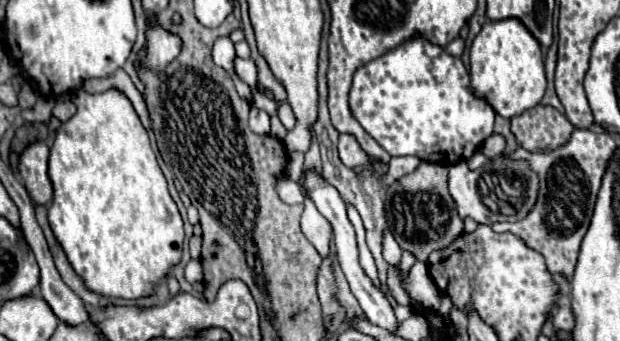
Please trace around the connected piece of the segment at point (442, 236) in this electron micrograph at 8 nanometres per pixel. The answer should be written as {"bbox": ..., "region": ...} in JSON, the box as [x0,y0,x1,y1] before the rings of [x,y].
{"bbox":[384,162,464,262],"region":[[[420,162],[420,166],[412,174],[406,174],[404,178],[398,178],[392,186],[388,186],[384,210],[386,210],[388,230],[394,236],[394,240],[400,244],[402,250],[414,254],[416,260],[422,260],[422,262],[428,260],[430,252],[448,246],[458,234],[464,232],[464,222],[456,214],[456,204],[452,202],[452,196],[448,192],[448,166],[444,166],[444,164]]]}

